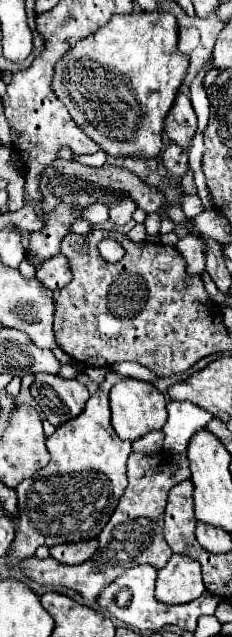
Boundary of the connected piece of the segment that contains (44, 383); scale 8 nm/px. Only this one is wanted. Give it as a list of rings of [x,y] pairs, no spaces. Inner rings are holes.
[[[45,373],[37,375],[31,385],[31,395],[53,427],[77,417],[89,399],[89,391],[79,379],[61,379]]]

